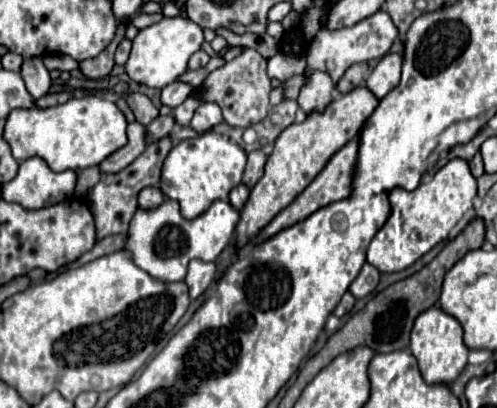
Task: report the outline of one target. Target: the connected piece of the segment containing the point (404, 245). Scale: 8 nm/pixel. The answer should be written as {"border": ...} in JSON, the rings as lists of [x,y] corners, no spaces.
{"border":[[[462,158],[450,160],[440,168],[434,178],[420,184],[416,190],[408,192],[404,188],[394,188],[390,192],[392,214],[388,222],[378,230],[368,246],[368,262],[380,272],[400,272],[414,264],[420,256],[430,252],[438,242],[446,240],[450,230],[460,222],[460,218],[472,208],[476,196],[476,178],[470,174],[468,162]]]}

